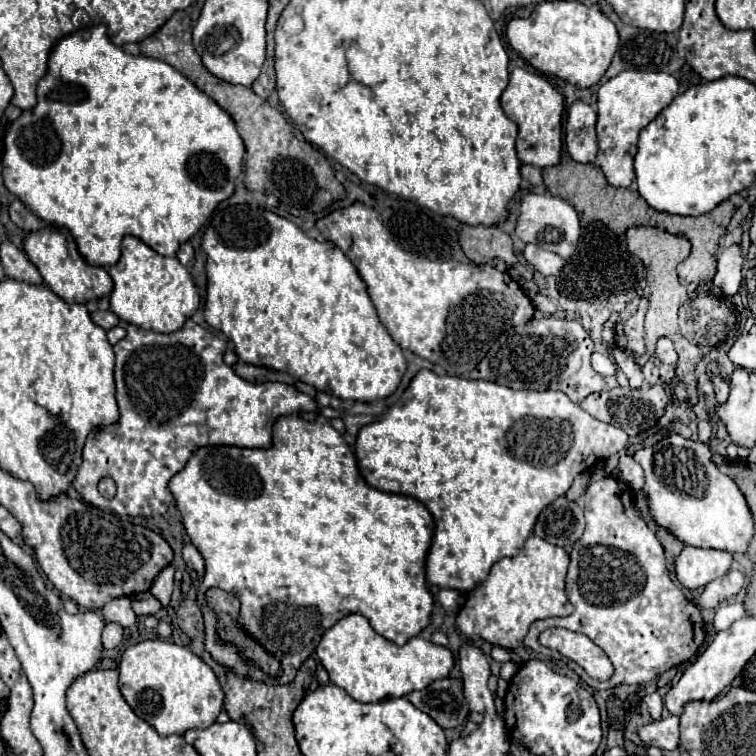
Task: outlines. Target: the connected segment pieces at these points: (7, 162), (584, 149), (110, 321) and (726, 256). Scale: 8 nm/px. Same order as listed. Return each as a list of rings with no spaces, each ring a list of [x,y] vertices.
[[[94,25],[94,27],[80,29],[74,35],[68,35],[66,39],[58,41],[58,45],[54,47],[50,61],[48,61],[48,75],[38,83],[38,105],[30,111],[24,111],[8,127],[8,131],[4,135],[1,175],[8,191],[14,193],[20,201],[24,201],[24,205],[32,213],[36,213],[46,223],[66,227],[72,233],[72,237],[78,245],[78,251],[82,253],[82,257],[90,265],[110,267],[110,265],[118,263],[120,243],[126,235],[134,235],[134,237],[142,239],[148,247],[152,247],[160,255],[174,257],[178,253],[180,245],[186,243],[190,237],[194,237],[194,233],[208,221],[212,211],[222,201],[232,197],[232,193],[236,189],[236,179],[242,173],[244,155],[246,155],[246,149],[244,149],[244,143],[236,131],[236,123],[226,111],[222,111],[222,107],[218,107],[218,103],[214,103],[206,93],[202,93],[190,79],[186,79],[172,65],[158,61],[158,59],[150,59],[150,57],[142,57],[142,55],[136,57],[136,55],[126,53],[124,49],[116,47],[110,41],[106,25]]]
[[[576,101],[568,109],[566,119],[566,149],[578,163],[592,163],[598,155],[596,111],[584,101]]]
[[[94,311],[94,313],[92,313],[92,319],[94,319],[96,325],[100,325],[100,327],[106,329],[106,331],[118,325],[118,317],[114,319],[114,313],[112,313],[112,311]]]
[[[734,243],[718,255],[718,271],[714,275],[714,285],[722,289],[726,297],[732,297],[738,293],[742,285],[742,267],[746,257],[742,255],[742,245]]]

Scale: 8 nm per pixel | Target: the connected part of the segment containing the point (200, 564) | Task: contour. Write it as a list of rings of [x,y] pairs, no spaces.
[[[191,542],[186,543],[186,545],[182,547],[182,559],[184,559],[186,565],[192,567],[194,571],[202,571],[202,569],[204,569],[204,559],[202,559],[202,555],[198,553],[198,549],[196,549]]]

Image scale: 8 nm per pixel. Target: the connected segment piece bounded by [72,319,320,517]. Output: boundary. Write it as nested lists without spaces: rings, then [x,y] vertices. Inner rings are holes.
[[[192,319],[184,323],[182,329],[176,333],[156,333],[136,325],[128,325],[126,337],[114,345],[116,353],[116,401],[120,409],[120,419],[112,425],[96,427],[86,437],[82,463],[78,467],[76,479],[72,487],[78,495],[98,507],[98,509],[112,509],[118,515],[130,517],[156,517],[164,515],[174,501],[170,493],[170,479],[180,473],[188,459],[200,447],[208,445],[232,445],[232,447],[248,447],[248,449],[268,449],[272,447],[272,427],[278,417],[284,415],[298,415],[298,413],[318,413],[318,403],[292,385],[286,383],[246,383],[224,363],[222,355],[226,349],[226,341],[200,325]],[[110,477],[114,479],[118,493],[114,499],[104,499],[98,493],[98,481]]]

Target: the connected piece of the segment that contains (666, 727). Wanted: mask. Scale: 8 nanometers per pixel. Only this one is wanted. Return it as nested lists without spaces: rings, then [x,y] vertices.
[[[670,715],[668,719],[654,721],[648,725],[642,725],[638,729],[638,735],[644,743],[660,747],[660,749],[678,749],[678,717]]]

